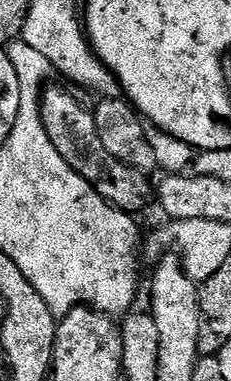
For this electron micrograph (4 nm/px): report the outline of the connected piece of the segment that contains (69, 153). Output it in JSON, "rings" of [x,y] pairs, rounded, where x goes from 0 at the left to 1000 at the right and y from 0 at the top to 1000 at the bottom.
{"rings":[[[203,226],[182,234],[177,260],[169,268],[169,304],[186,312],[186,328],[195,331],[195,341],[212,352],[212,367],[229,373],[229,383],[247,383],[247,404],[264,404],[264,415],[281,415],[281,425],[299,425],[299,436],[316,436],[316,446],[333,446],[333,457],[351,457],[351,467],[368,467],[368,478],[385,478],[403,491],[420,499],[420,509],[437,509],[437,520],[455,520],[472,528],[476,535],[494,546],[519,546],[532,556],[558,556],[571,562],[602,562],[602,554],[615,551],[619,543],[632,541],[636,533],[658,533],[662,525],[662,483],[649,483],[645,475],[632,472],[641,467],[615,449],[602,449],[589,441],[567,441],[532,423],[511,423],[506,415],[489,412],[485,404],[472,404],[455,394],[455,383],[442,381],[437,362],[424,360],[420,346],[420,325],[407,320],[407,299],[390,281],[355,283],[342,276],[342,262],[325,252],[303,252],[299,244],[286,241],[273,231],[221,231],[225,226]]]}

